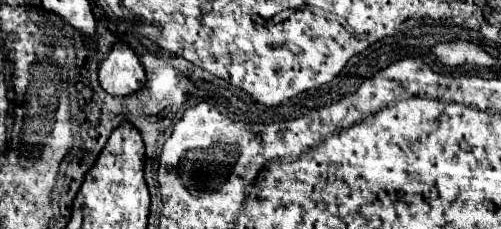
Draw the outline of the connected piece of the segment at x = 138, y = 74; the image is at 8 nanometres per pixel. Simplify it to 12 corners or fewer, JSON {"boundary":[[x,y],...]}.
{"boundary":[[118,43],[98,71],[112,97],[140,91],[146,83],[136,53]]}

